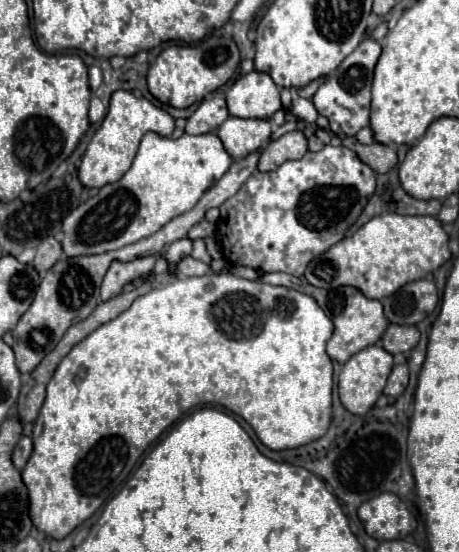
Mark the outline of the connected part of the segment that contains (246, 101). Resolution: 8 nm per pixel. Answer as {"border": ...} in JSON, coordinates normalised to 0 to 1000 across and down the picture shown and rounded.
{"border":[[[545,129],[523,139],[497,165],[492,187],[505,212],[536,216],[588,216],[614,197],[610,161],[580,132]]]}

